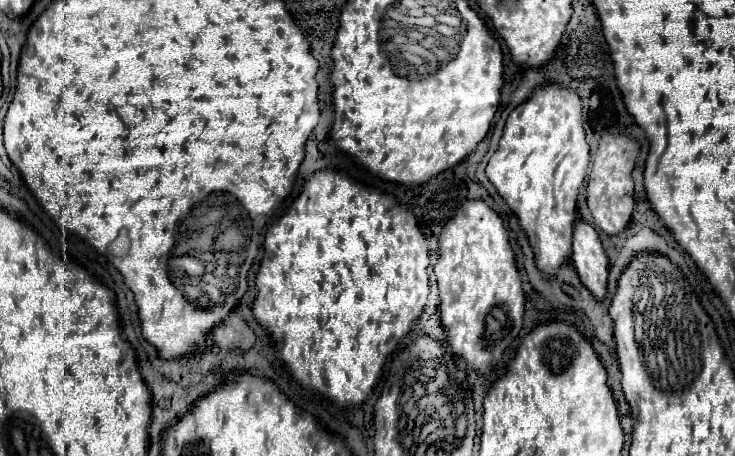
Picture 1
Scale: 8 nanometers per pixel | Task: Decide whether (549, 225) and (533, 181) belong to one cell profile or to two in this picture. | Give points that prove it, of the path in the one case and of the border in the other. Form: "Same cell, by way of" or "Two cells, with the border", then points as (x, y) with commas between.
Same cell, by way of (543, 221), (545, 210)

